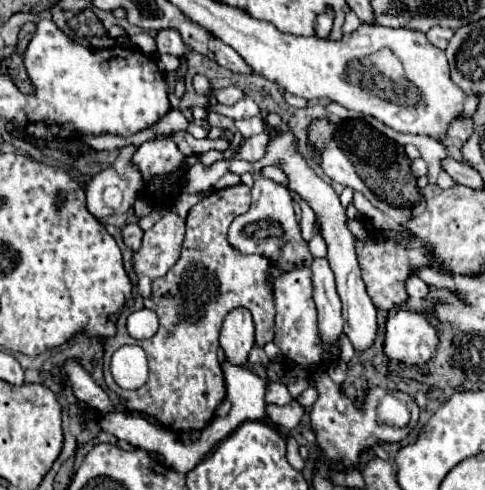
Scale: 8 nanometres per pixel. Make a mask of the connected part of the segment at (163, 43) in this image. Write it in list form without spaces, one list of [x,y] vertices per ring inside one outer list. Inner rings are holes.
[[[159,29],[155,33],[155,41],[157,41],[157,53],[169,53],[179,59],[185,55],[185,43],[179,37],[177,29]]]

